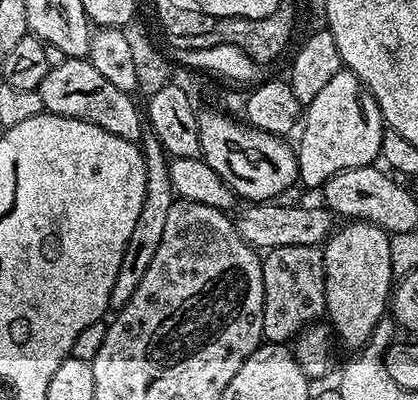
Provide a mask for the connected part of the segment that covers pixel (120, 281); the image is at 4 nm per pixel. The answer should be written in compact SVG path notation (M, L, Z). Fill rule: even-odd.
M151 132L143 135L142 153L146 168L146 196L142 200L142 212L138 212L138 220L134 220L130 240L126 240L126 252L122 252L122 264L118 264L118 276L114 276L114 288L110 288L108 305L113 311L121 310L130 300L130 296L134 296L134 291L142 281L142 275L146 272L146 268L150 268L150 260L154 260L154 252L158 252L158 243L162 240L166 216L170 213L174 201L168 171L170 159L162 144Z

